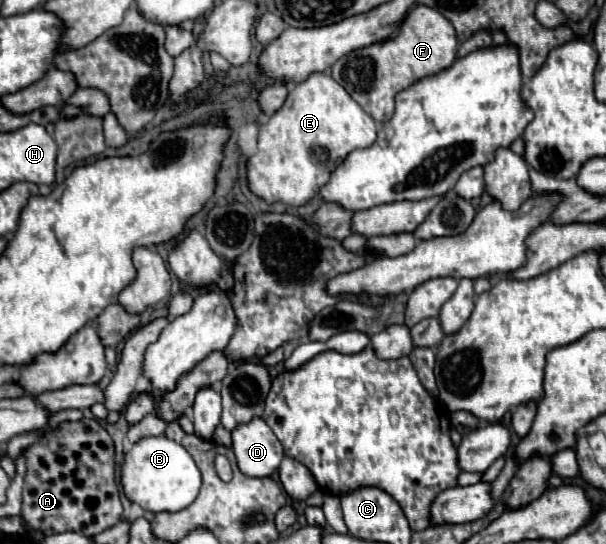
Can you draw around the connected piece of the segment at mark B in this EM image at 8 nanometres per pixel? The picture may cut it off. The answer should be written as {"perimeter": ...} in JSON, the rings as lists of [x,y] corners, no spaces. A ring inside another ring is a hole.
{"perimeter":[[[165,435],[145,437],[137,441],[125,455],[121,483],[129,501],[141,505],[145,511],[175,513],[189,507],[197,499],[201,489],[201,471],[183,445],[167,439]]]}

